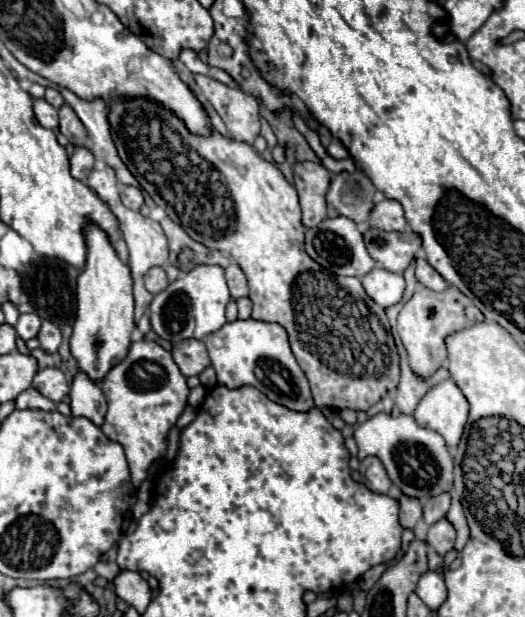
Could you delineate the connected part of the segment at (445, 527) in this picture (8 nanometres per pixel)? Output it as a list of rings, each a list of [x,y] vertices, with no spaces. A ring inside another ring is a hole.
[[[441,518],[439,522],[435,522],[429,528],[427,544],[433,546],[439,552],[439,556],[445,556],[445,552],[453,550],[453,544],[455,544],[455,528],[453,528],[453,524],[447,518]]]

